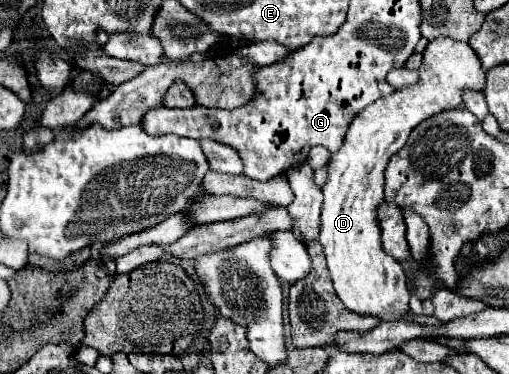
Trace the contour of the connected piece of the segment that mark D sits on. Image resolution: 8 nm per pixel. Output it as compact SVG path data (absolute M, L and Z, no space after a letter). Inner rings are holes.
M436 38L426 46L418 76L417 84L404 88L403 102L396 102L394 91L352 120L344 146L330 158L328 182L322 188L322 234L318 240L324 246L336 294L346 310L360 316L376 316L382 322L402 320L410 310L408 278L400 262L384 254L380 246L376 206L384 200L384 168L420 122L444 110L462 108L462 90L482 92L486 86L486 70L480 58L468 42L454 38Z

